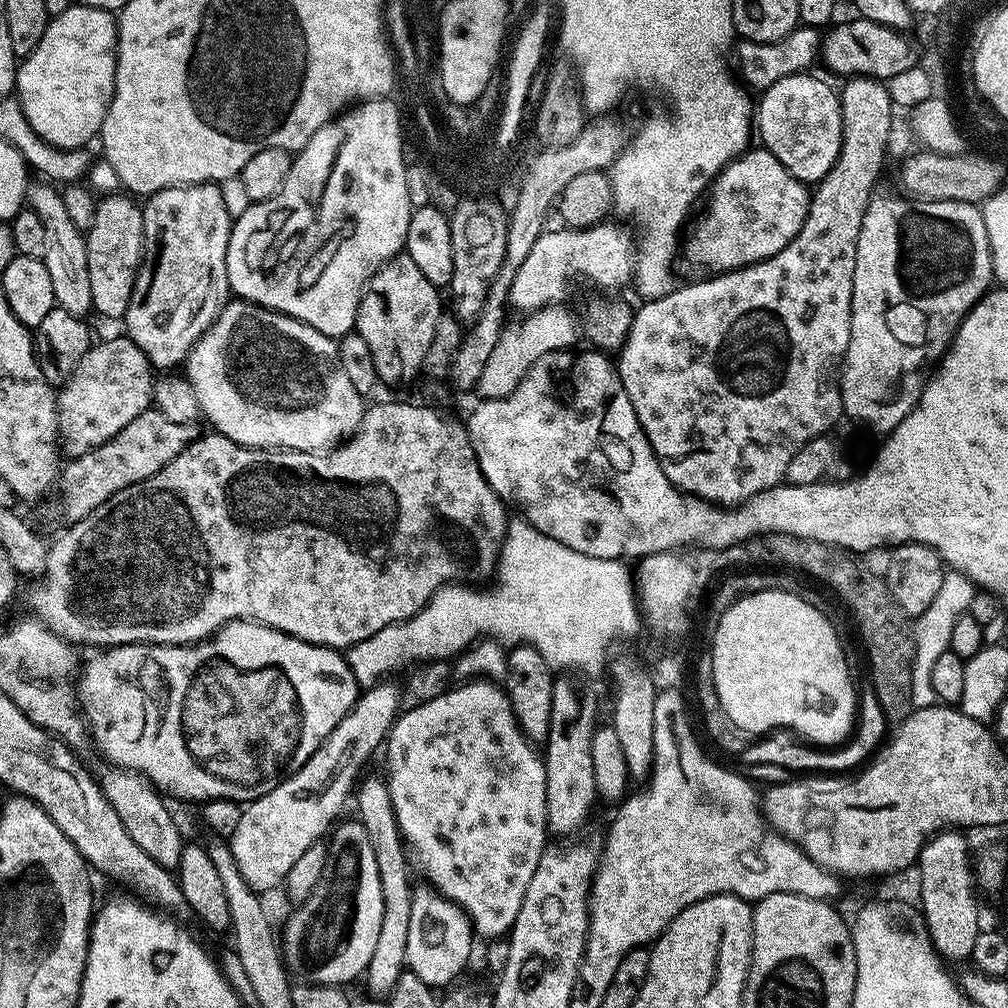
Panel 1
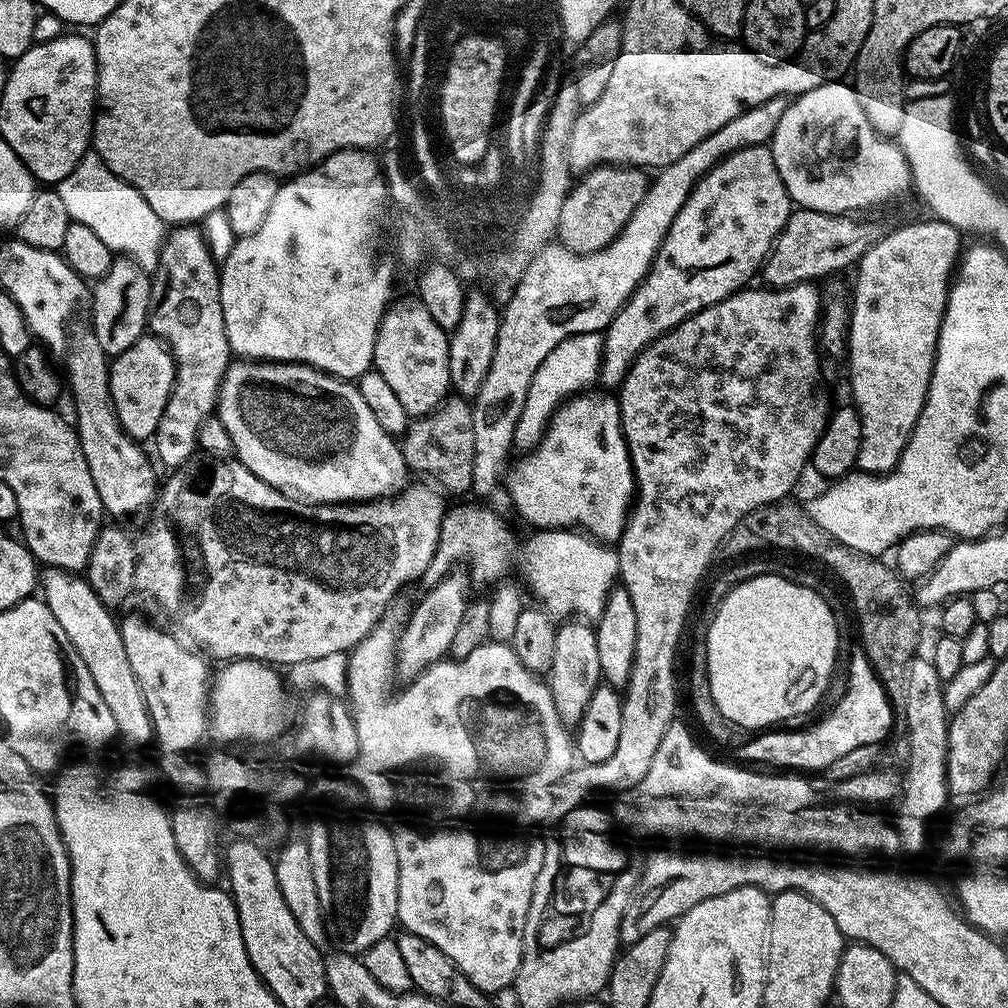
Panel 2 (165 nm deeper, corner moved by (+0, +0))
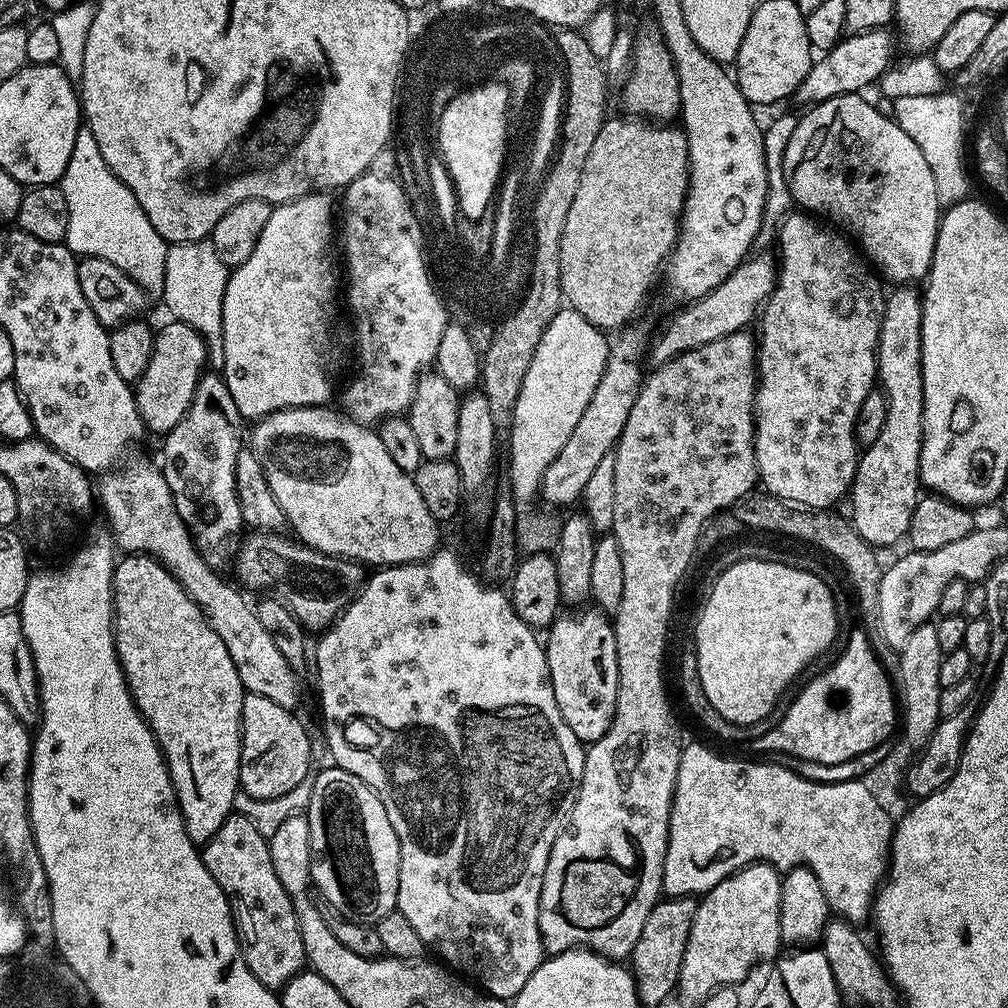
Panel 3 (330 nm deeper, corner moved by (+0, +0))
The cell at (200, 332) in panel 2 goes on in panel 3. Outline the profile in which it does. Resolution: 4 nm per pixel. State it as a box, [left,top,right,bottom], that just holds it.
[162,370,246,570]

